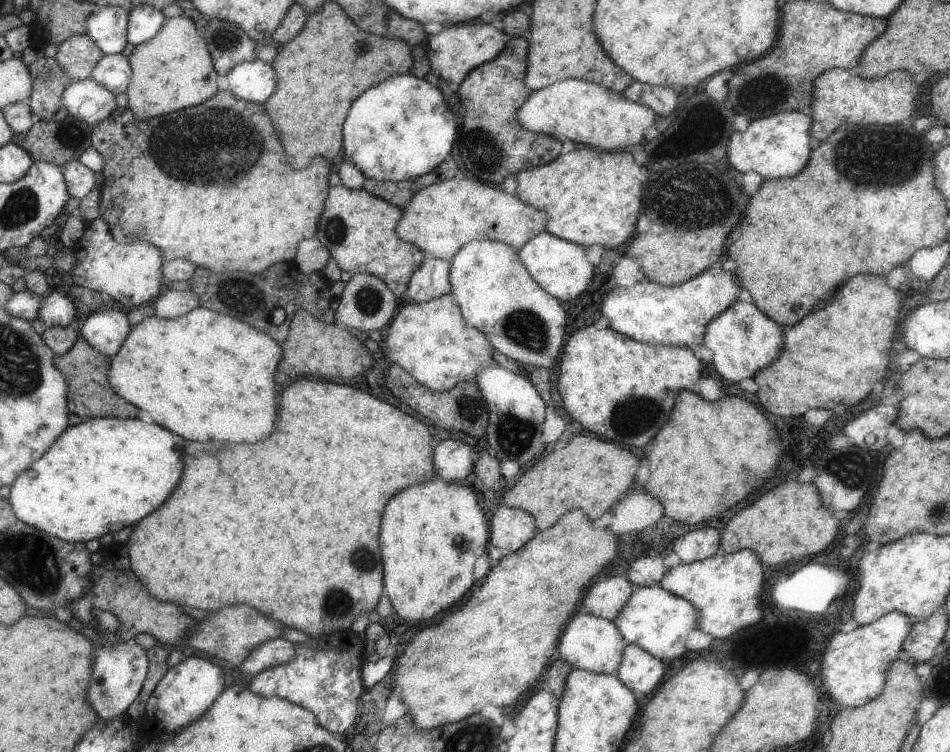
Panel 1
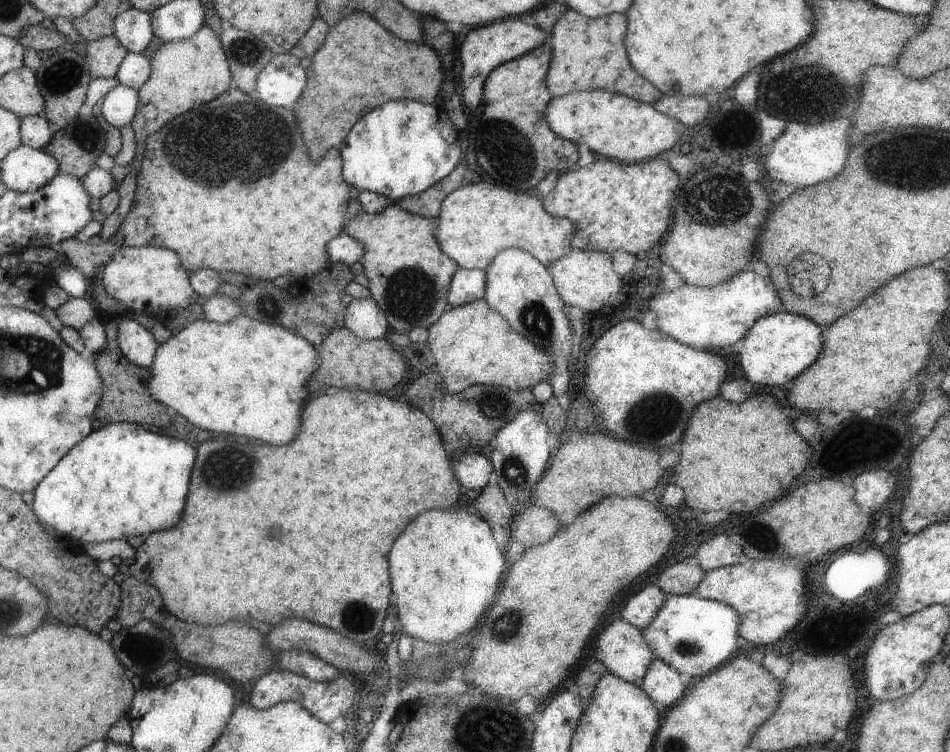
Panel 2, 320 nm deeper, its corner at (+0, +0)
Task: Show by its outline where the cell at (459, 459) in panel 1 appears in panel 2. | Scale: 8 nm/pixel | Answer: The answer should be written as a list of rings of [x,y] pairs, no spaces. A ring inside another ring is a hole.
[[[462,454],[453,460],[453,470],[465,488],[483,490],[492,481],[492,464],[480,454]]]

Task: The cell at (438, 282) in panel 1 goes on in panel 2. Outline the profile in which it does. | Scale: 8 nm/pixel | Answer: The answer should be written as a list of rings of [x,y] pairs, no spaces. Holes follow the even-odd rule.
[[[459,267],[448,290],[449,306],[461,306],[484,295],[484,272],[481,269],[464,269]]]

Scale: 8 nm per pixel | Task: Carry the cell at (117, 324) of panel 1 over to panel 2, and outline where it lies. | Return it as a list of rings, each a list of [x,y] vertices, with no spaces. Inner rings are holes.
[[[133,314],[127,315],[121,320],[118,326],[118,341],[120,342],[120,347],[125,356],[136,365],[140,367],[150,368],[155,360],[157,354],[157,340],[155,336],[149,331],[148,324],[141,321],[136,322],[133,318]]]

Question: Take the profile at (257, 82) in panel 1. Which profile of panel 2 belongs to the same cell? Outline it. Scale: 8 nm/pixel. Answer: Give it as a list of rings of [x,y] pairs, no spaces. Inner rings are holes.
[[[277,53],[261,69],[254,92],[265,104],[289,108],[300,97],[303,86],[305,70],[299,66],[298,58],[289,53]]]

